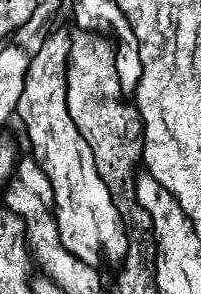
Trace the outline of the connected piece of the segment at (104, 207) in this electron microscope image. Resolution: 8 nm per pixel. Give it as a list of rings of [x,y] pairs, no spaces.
[[[62,25],[56,33],[46,35],[40,53],[32,59],[26,79],[24,79],[24,93],[18,99],[16,111],[20,113],[22,121],[28,125],[28,135],[34,145],[36,161],[48,173],[54,199],[56,199],[56,221],[60,227],[60,237],[64,247],[80,257],[84,263],[92,265],[94,269],[100,267],[98,251],[104,249],[106,261],[116,277],[124,255],[126,255],[126,235],[122,215],[112,203],[112,195],[108,185],[100,179],[94,167],[94,155],[88,147],[86,139],[78,133],[76,125],[72,123],[66,107],[66,59],[72,47],[70,27]]]

